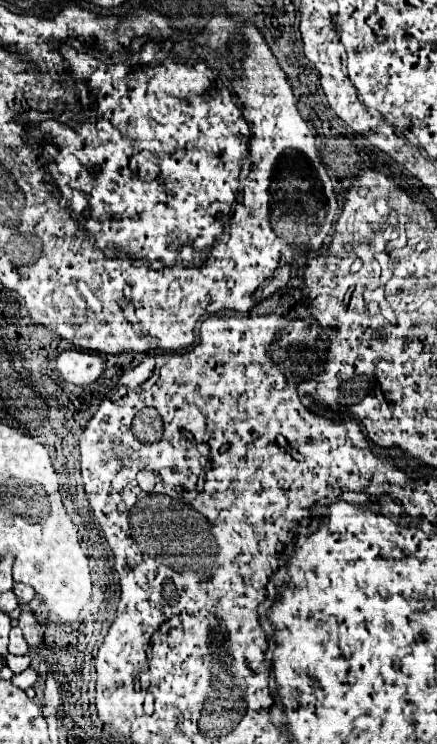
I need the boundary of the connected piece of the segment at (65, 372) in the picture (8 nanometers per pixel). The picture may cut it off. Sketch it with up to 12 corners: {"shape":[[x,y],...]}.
{"shape":[[66,349],[56,359],[64,381],[88,385],[104,371],[96,353]]}

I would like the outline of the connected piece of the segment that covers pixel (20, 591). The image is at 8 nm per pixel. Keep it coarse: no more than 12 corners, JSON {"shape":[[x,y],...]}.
{"shape":[[14,583],[20,605],[28,605],[34,597],[30,585]]}

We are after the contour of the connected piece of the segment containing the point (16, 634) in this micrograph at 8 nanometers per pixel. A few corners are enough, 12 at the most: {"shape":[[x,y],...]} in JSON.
{"shape":[[12,627],[8,651],[28,655],[20,627]]}

